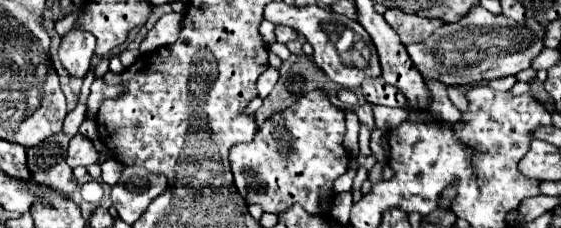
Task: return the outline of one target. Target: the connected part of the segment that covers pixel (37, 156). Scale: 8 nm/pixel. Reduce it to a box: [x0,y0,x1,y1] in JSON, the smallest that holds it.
[27,70,94,193]

